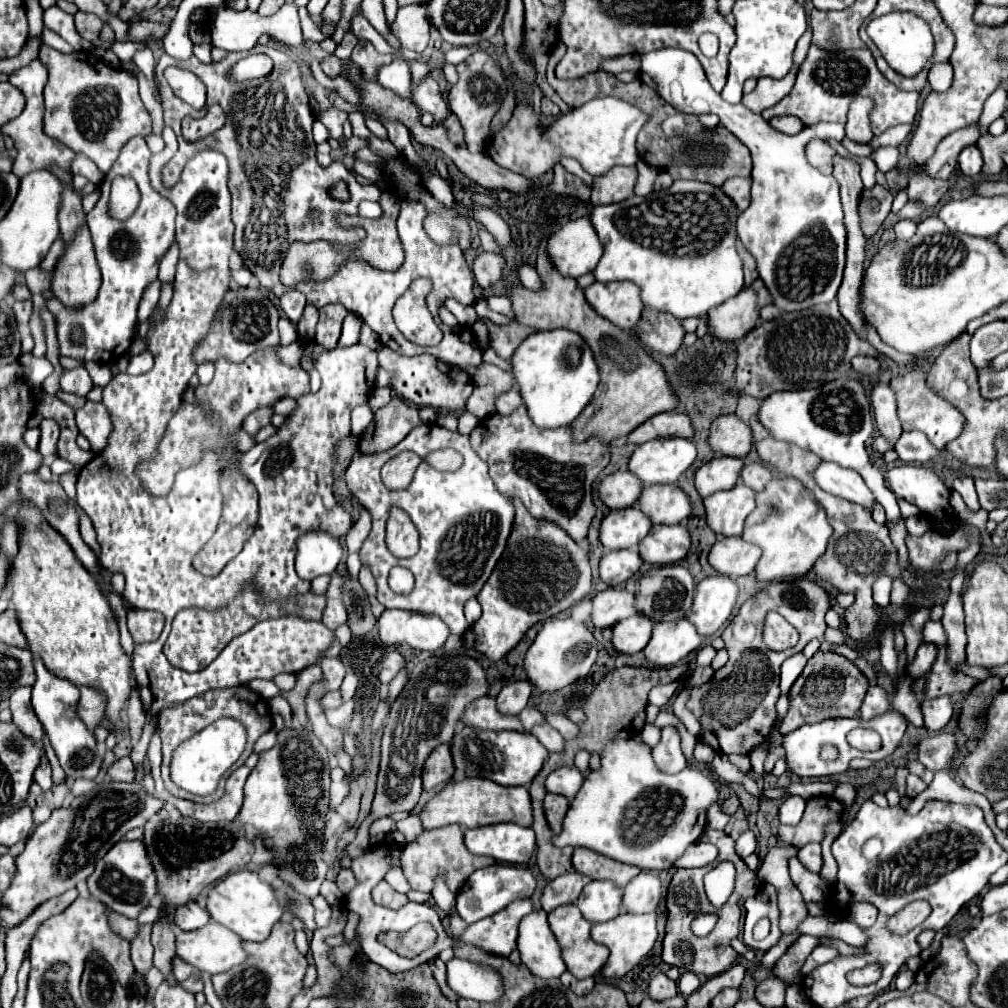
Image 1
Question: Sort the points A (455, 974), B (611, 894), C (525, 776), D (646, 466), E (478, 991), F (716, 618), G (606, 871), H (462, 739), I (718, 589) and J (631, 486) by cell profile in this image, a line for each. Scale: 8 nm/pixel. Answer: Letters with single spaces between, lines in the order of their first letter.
A E
B
C H
D
F I
G
J

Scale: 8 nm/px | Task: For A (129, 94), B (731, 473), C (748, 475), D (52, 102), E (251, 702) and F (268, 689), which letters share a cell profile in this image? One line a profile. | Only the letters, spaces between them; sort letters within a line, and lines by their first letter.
A D
B
C
E
F

